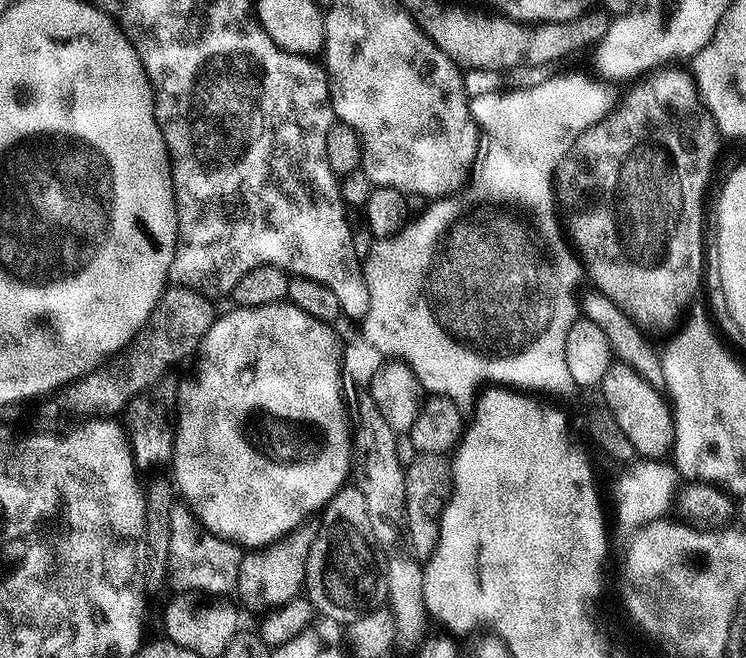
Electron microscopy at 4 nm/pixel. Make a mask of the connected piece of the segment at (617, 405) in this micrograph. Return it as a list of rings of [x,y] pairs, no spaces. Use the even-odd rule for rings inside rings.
[[[614,362],[610,370],[606,370],[598,392],[604,395],[603,403],[614,414],[618,426],[622,426],[626,438],[630,438],[630,446],[634,446],[637,457],[663,461],[671,453],[676,443],[676,421],[661,389],[650,386],[650,382],[646,382],[646,378],[642,378],[642,374],[635,372],[629,364]]]

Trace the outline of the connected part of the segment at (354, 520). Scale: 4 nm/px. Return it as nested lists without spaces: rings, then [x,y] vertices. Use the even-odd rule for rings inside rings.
[[[354,486],[339,488],[332,501],[324,505],[320,518],[314,546],[310,546],[306,562],[304,588],[307,600],[328,620],[351,622],[367,612],[377,611],[388,594],[386,556],[374,538],[362,490]]]

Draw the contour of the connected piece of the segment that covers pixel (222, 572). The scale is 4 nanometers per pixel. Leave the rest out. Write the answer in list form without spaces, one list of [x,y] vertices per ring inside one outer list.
[[[176,502],[170,510],[170,548],[166,580],[176,587],[177,593],[228,594],[238,582],[238,570],[244,557],[241,545],[223,540],[206,530],[191,508]]]

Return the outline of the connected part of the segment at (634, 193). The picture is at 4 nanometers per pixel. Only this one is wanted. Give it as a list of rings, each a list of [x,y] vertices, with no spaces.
[[[661,66],[637,79],[597,124],[576,139],[554,175],[562,224],[587,278],[596,283],[595,291],[606,294],[649,333],[671,333],[696,291],[701,291],[706,271],[704,191],[722,143],[720,127],[704,104],[695,76],[680,68]]]

